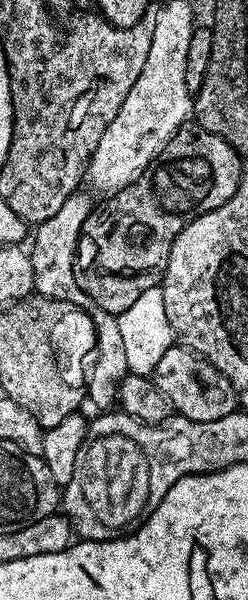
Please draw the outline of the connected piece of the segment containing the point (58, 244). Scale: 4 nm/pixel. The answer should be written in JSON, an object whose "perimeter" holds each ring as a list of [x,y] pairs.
{"perimeter":[[[76,192],[64,200],[60,212],[56,216],[48,216],[48,220],[37,223],[34,234],[34,243],[28,246],[28,253],[32,260],[32,276],[34,277],[35,291],[43,298],[54,298],[67,307],[75,306],[83,310],[90,317],[94,325],[92,331],[96,339],[96,353],[94,358],[94,371],[90,374],[90,394],[88,390],[88,402],[102,412],[109,411],[118,401],[118,383],[126,377],[126,357],[124,356],[124,340],[120,340],[120,324],[115,315],[104,312],[88,292],[80,288],[80,284],[74,275],[74,258],[78,254],[78,238],[82,234],[84,220],[88,220],[92,209],[89,193]]]}

